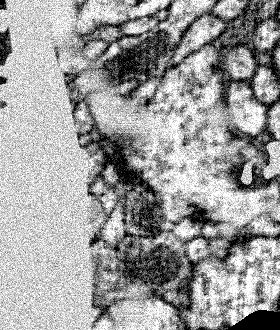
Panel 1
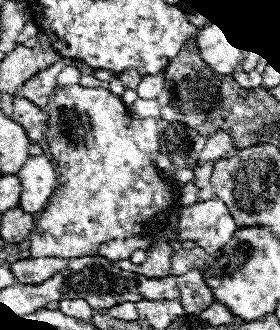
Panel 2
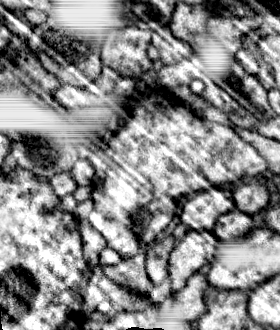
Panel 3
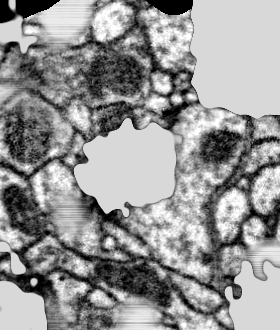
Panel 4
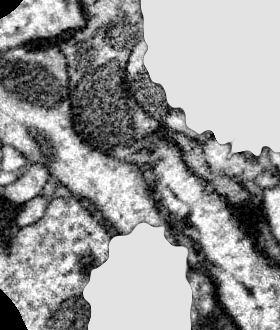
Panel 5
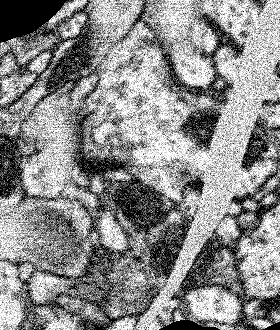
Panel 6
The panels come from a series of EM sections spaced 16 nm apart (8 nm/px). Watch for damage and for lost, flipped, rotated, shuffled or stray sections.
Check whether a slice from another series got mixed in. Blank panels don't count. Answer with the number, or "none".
5

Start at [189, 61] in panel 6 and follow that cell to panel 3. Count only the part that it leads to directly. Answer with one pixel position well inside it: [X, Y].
[201, 211]

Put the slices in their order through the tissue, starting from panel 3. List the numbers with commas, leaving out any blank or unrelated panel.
3, 1, 4, 2, 6

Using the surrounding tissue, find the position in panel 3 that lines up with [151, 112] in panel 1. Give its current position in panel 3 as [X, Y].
[192, 120]

